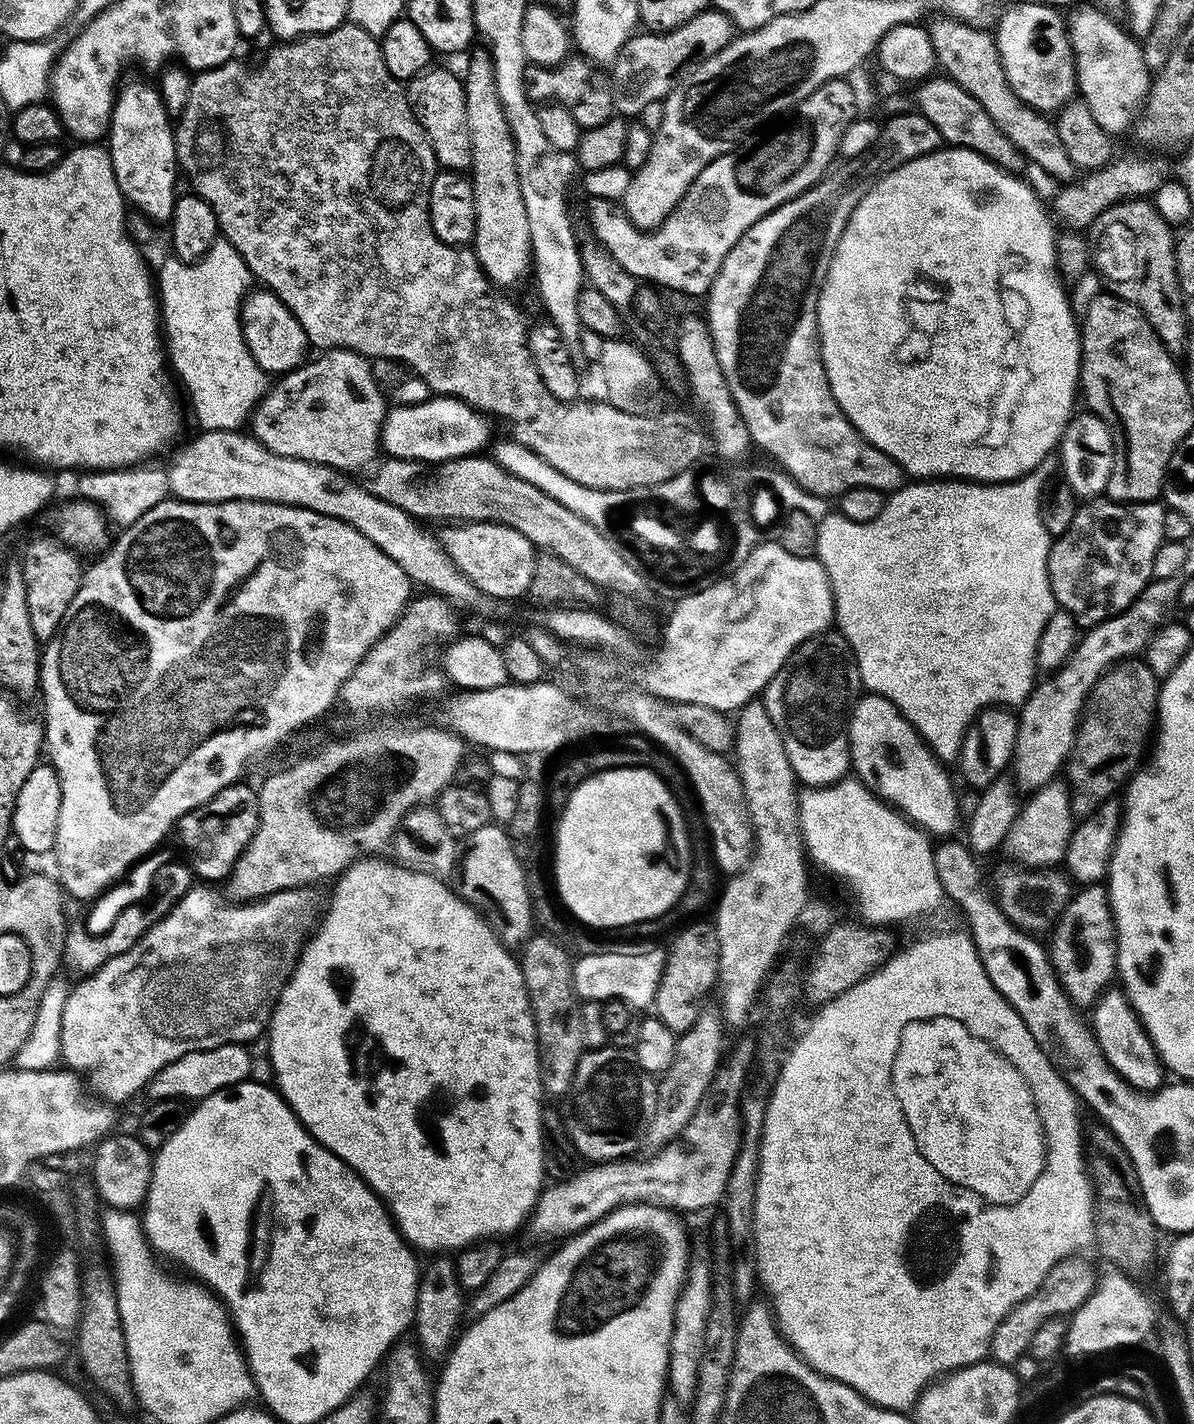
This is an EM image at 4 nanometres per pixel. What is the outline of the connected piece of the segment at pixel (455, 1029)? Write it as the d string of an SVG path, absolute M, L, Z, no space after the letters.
M373 854L365 856L362 860L355 860L345 872L341 872L335 877L331 885L332 897L328 900L328 909L323 909L322 919L317 923L314 931L309 935L308 942L304 949L300 951L300 959L296 962L296 969L292 971L292 976L286 982L278 1002L274 1006L272 1016L268 1020L266 1029L266 1041L268 1049L266 1055L270 1063L274 1066L275 1087L278 1089L284 1101L292 1108L292 1113L304 1123L304 1129L309 1132L326 1150L330 1150L342 1161L343 1164L353 1168L388 1206L388 1211L392 1213L392 1219L396 1222L404 1239L412 1245L417 1253L423 1254L452 1254L462 1248L468 1248L477 1242L488 1242L493 1238L504 1238L511 1232L516 1232L525 1227L528 1217L532 1214L532 1207L536 1204L536 1199L540 1196L546 1184L546 1173L544 1170L544 1149L546 1141L544 1129L542 1127L542 1115L540 1116L540 1096L542 1097L542 1085L540 1083L540 1044L536 1040L536 1023L532 1017L532 1003L528 1000L528 987L522 978L520 961L515 955L510 953L509 945L504 944L496 937L496 931L484 921L483 916L472 908L460 897L460 893L455 887L448 888L443 879L439 876L432 876L429 872L419 872L413 868L405 868L403 864L395 859L379 860L379 855Z

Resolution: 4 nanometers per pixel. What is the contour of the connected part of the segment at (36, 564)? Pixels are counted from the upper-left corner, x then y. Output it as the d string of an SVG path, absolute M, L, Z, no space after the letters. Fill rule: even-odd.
M55 535L36 536L24 548L24 581L26 582L26 603L30 610L30 627L34 630L37 641L47 642L60 628L61 622L66 618L66 610L70 610L70 602L74 602L74 594L78 594L78 586L84 577L85 565L80 564L81 557L72 549L57 540Z

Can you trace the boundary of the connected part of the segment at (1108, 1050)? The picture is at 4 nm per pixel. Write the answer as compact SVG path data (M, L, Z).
M1109 987L1096 999L1090 1009L1090 1027L1096 1036L1098 1046L1105 1055L1106 1062L1132 1088L1140 1092L1156 1092L1166 1083L1166 1069L1160 1056L1154 1050L1154 1042L1146 1034L1134 1006L1130 1006L1128 996L1119 987Z

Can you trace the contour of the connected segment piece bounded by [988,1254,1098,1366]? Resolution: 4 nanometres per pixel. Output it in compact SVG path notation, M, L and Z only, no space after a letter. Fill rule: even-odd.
M1083 1255L1070 1256L1066 1260L1059 1260L1042 1278L1038 1290L1030 1294L1018 1306L998 1322L998 1330L994 1330L994 1338L990 1338L988 1356L991 1363L1013 1365L1019 1356L1025 1355L1031 1349L1034 1330L1042 1326L1049 1318L1059 1317L1061 1314L1071 1314L1079 1308L1081 1302L1092 1292L1098 1283L1098 1272L1092 1269L1092 1264L1088 1260L1083 1260Z

